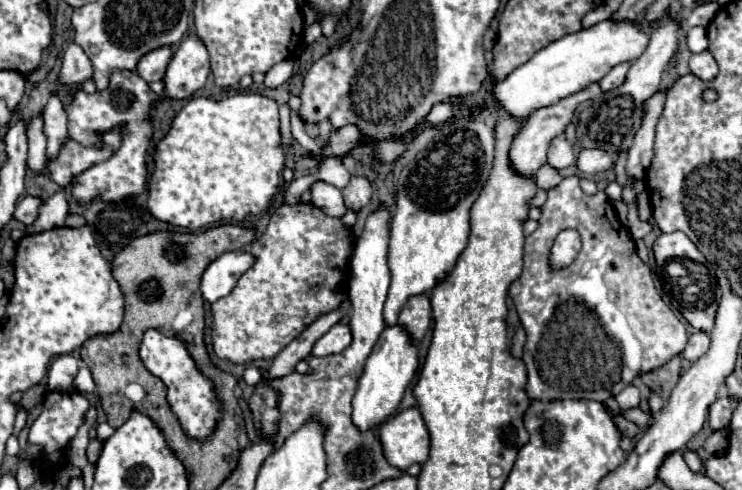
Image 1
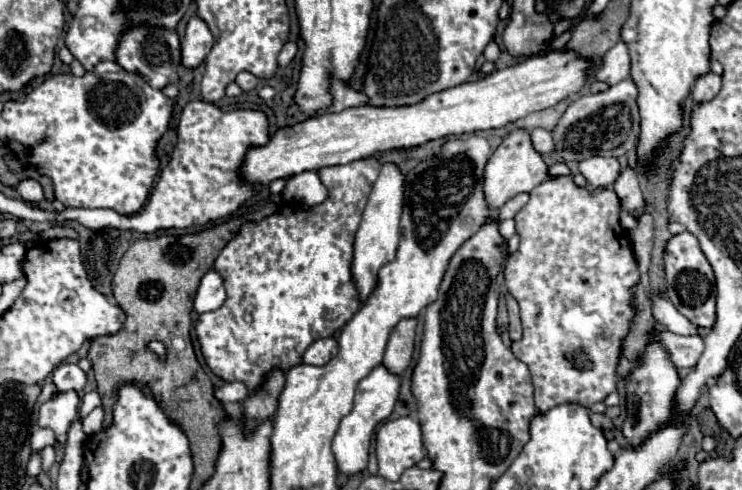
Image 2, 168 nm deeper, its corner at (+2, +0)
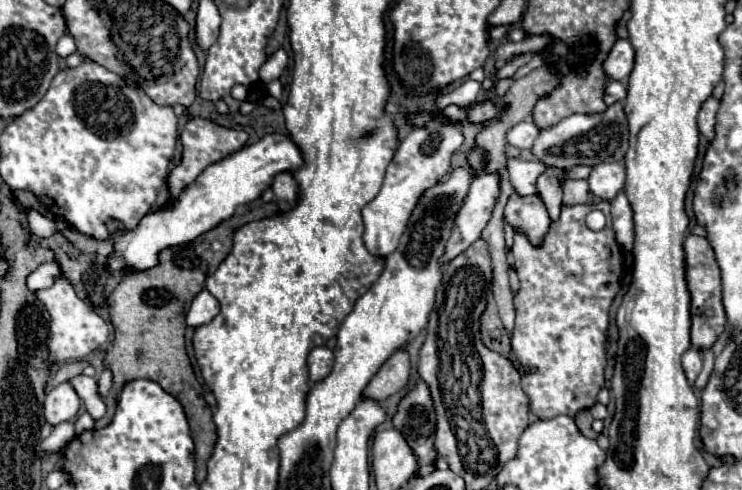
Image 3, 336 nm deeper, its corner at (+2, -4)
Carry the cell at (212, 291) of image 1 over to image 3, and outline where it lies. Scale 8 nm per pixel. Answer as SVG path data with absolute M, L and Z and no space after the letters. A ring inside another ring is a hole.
M204 289L194 297L194 301L186 313L186 325L188 327L202 327L202 325L210 323L218 313L220 313L218 301Z

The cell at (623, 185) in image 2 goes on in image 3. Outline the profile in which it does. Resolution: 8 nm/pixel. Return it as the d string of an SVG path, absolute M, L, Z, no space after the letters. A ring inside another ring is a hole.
M624 193L612 201L612 227L618 245L632 245L634 243L634 223L632 223L632 209Z

